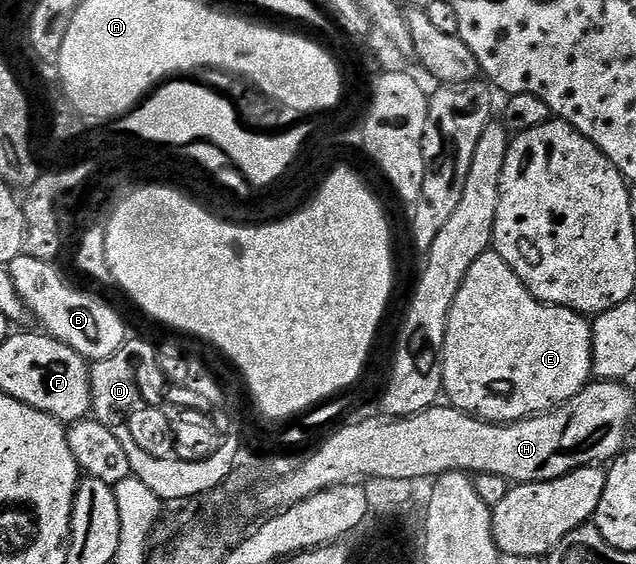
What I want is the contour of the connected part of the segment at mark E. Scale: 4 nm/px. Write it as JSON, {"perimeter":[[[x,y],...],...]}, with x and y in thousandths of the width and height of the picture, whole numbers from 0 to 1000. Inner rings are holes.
{"perimeter":[[[769,440],[745,468],[739,468],[739,482],[733,482],[733,496],[726,496],[726,511],[720,511],[720,525],[714,525],[714,539],[708,546],[708,560],[701,574],[701,610],[698,612],[698,644],[695,645],[695,667],[698,668],[698,699],[703,711],[744,741],[758,741],[763,748],[819,748],[822,741],[838,741],[843,734],[858,734],[863,727],[887,718],[915,688],[932,676],[931,660],[931,574],[920,559],[888,543],[863,543],[860,535],[847,535],[841,525],[808,489],[808,475],[789,461],[778,443]]]}

